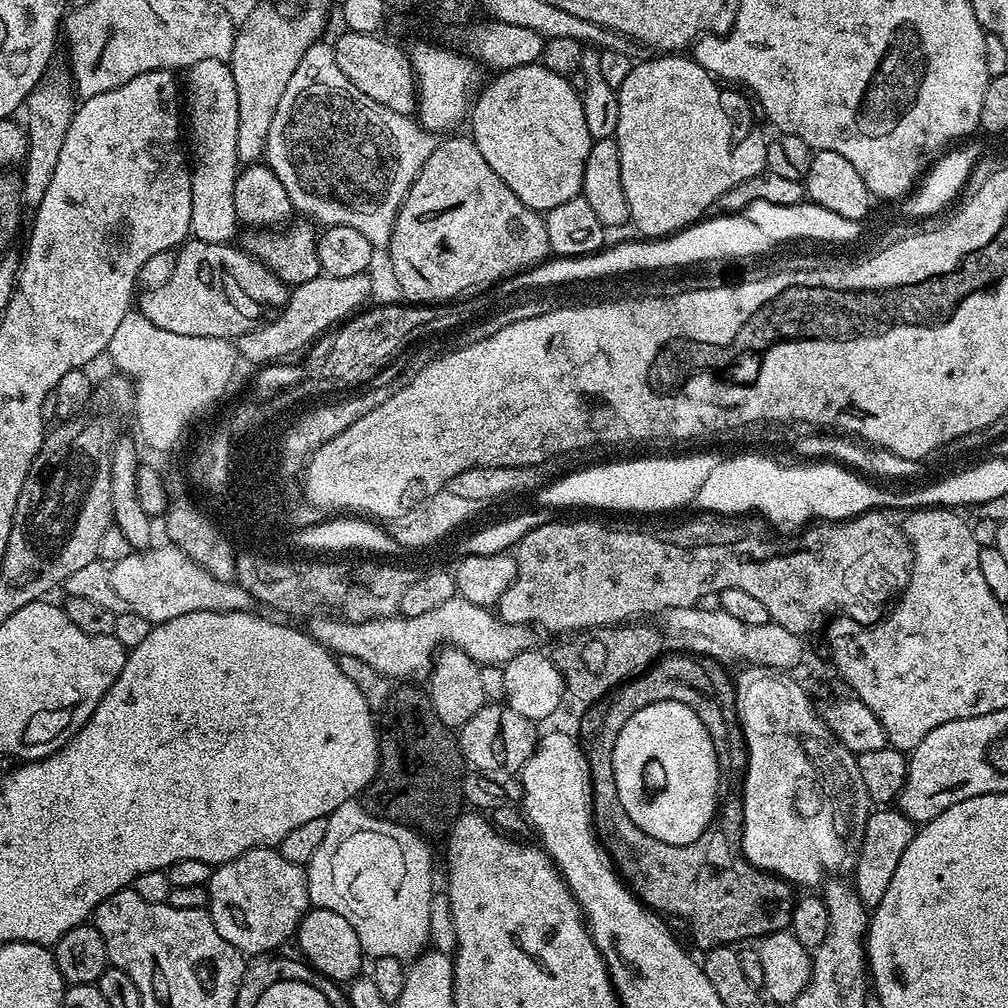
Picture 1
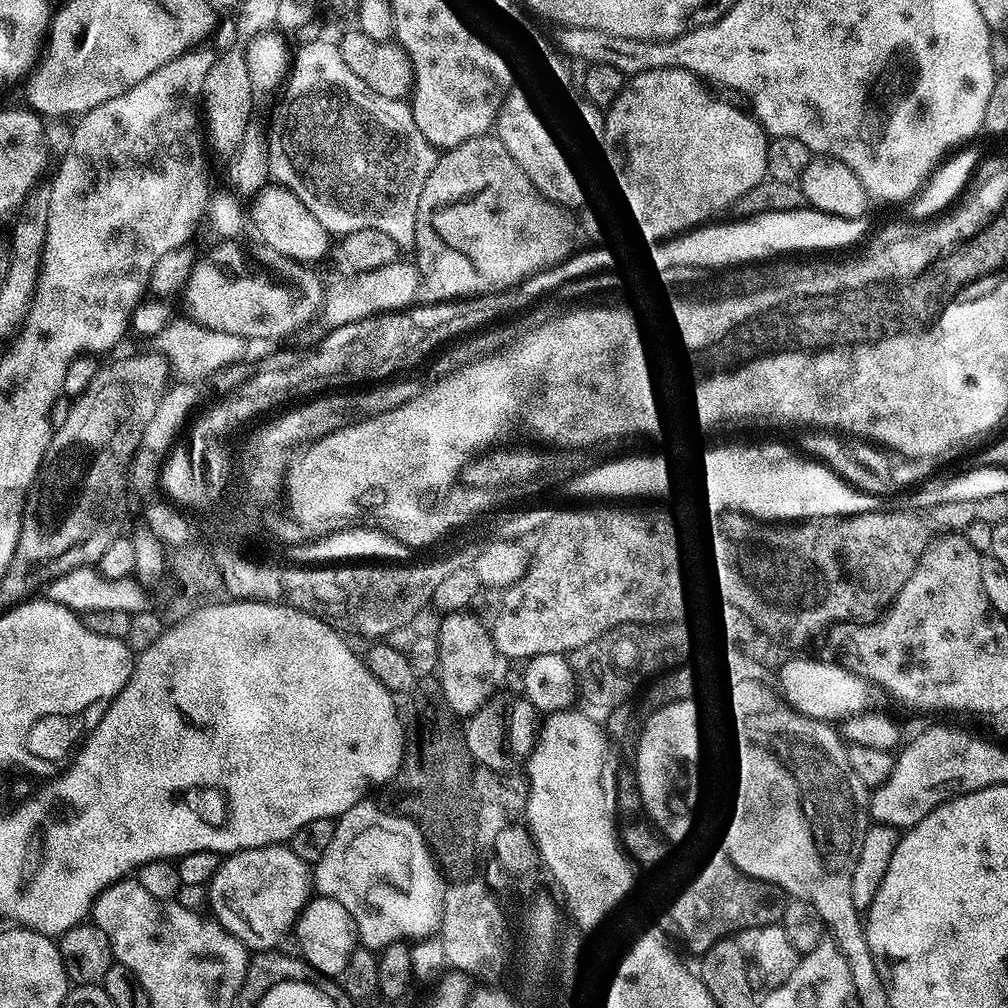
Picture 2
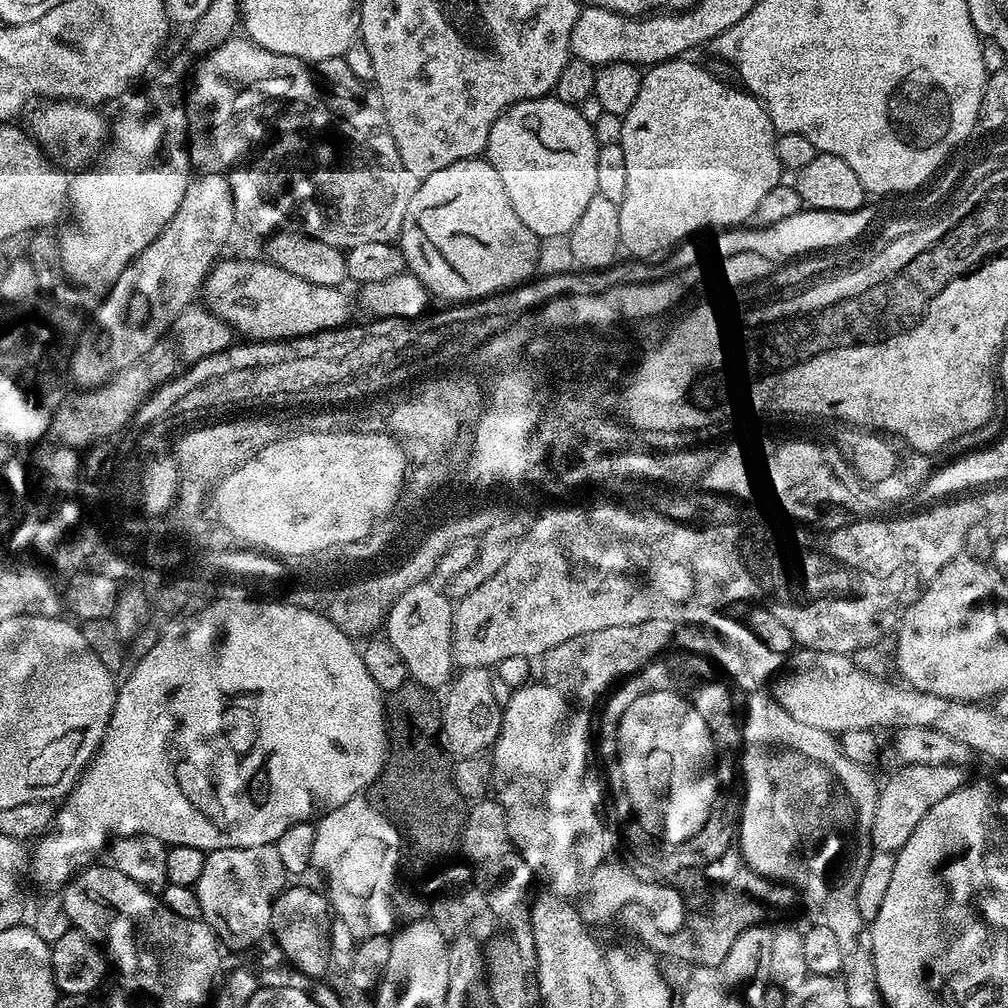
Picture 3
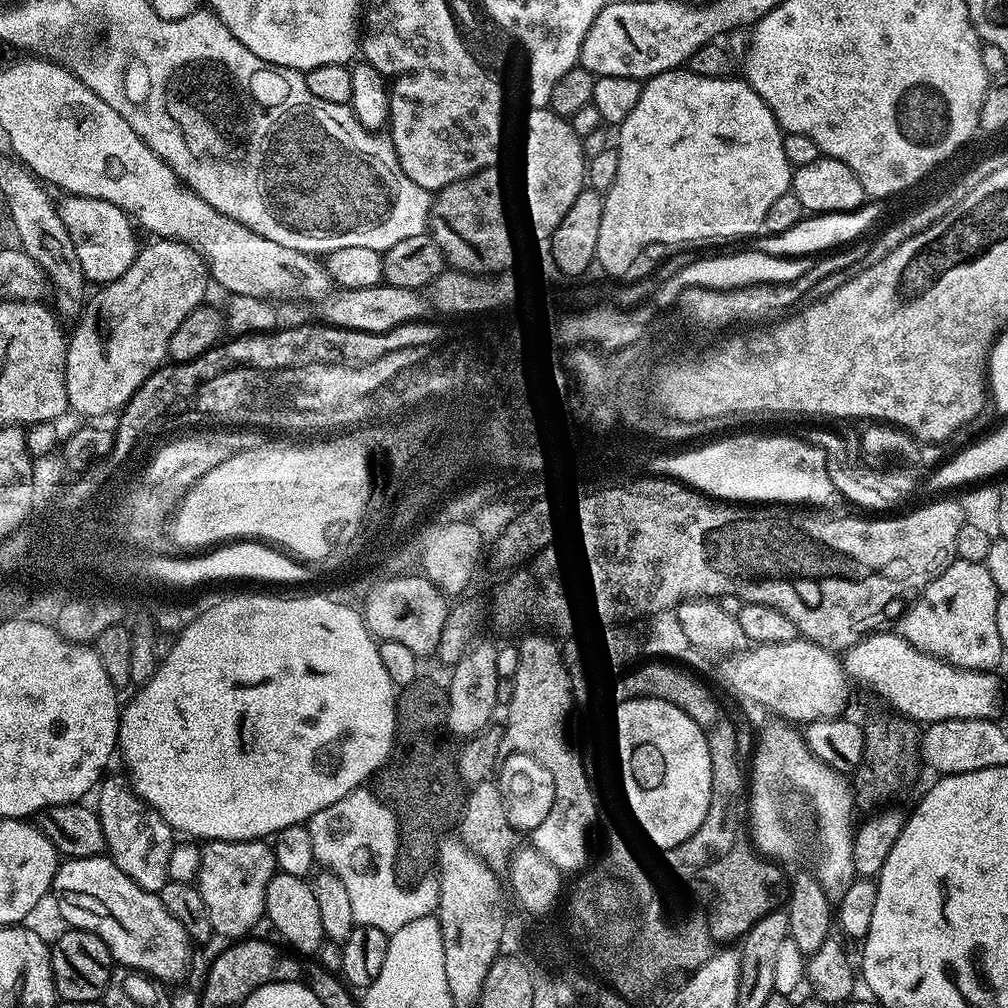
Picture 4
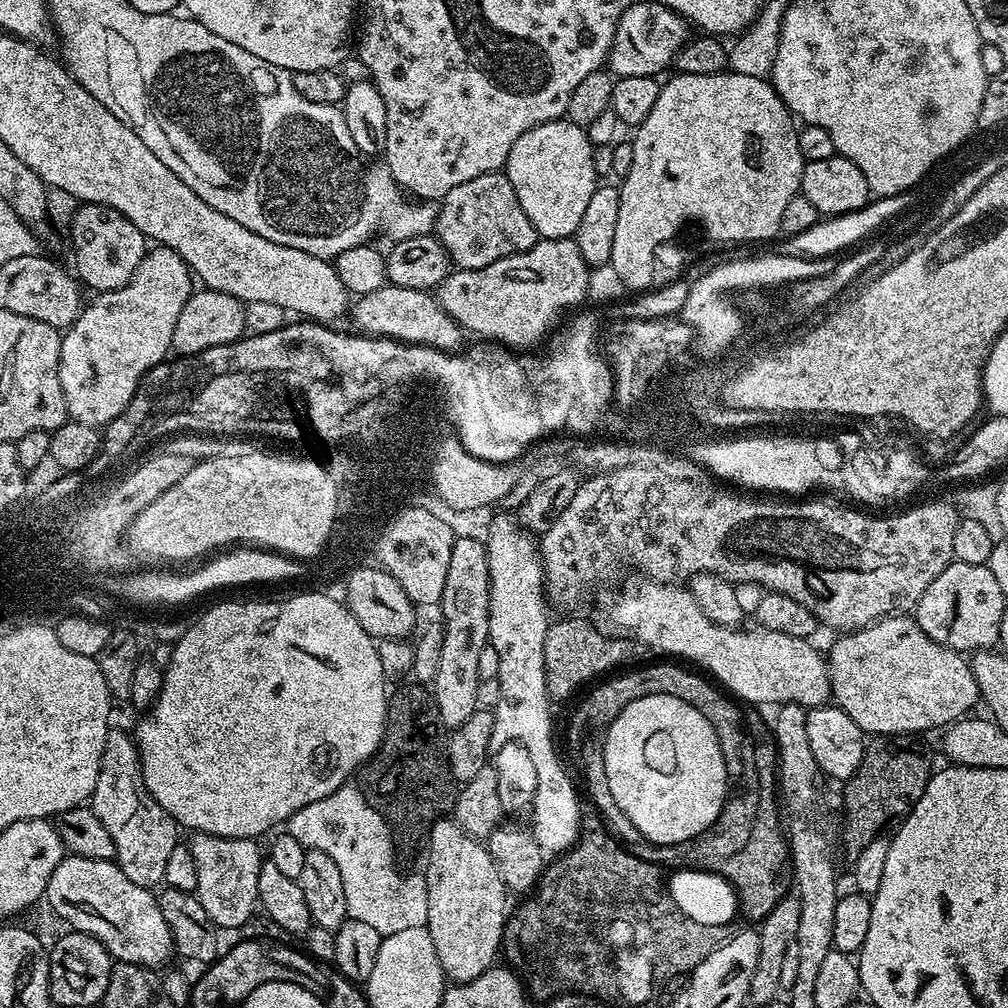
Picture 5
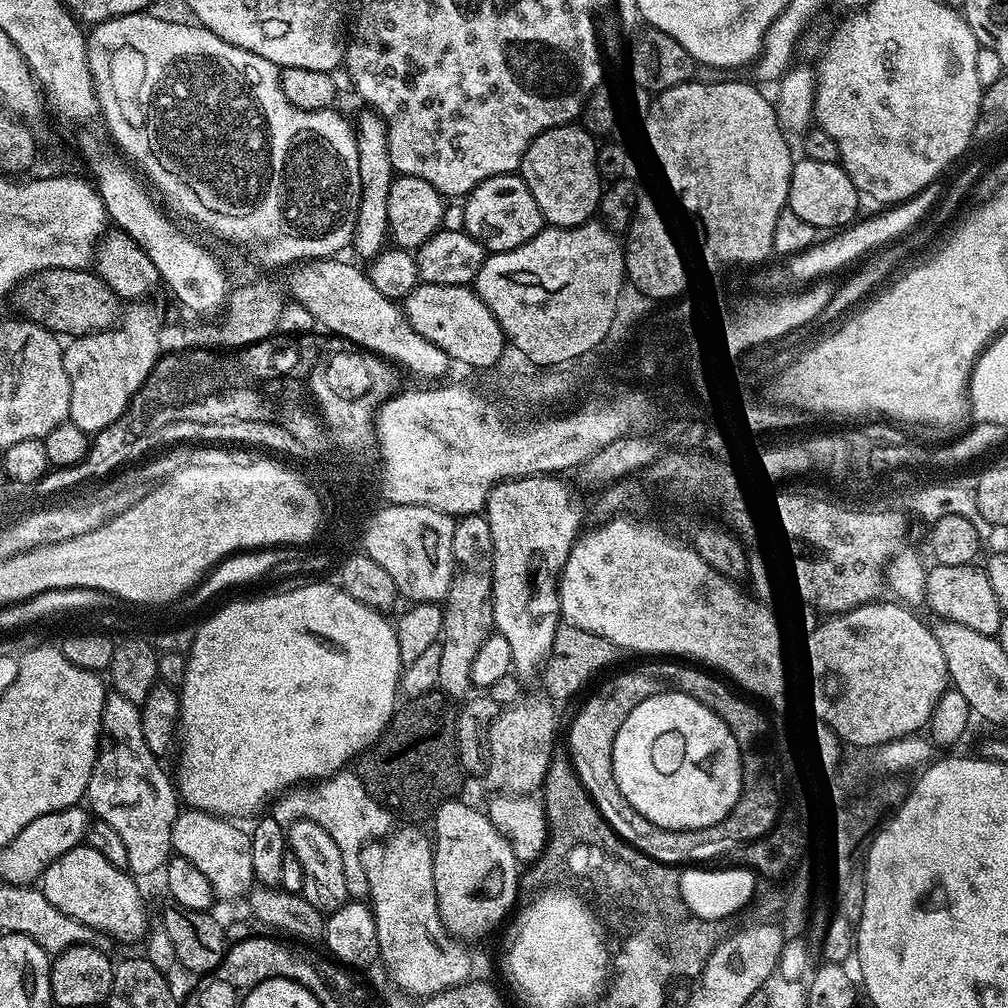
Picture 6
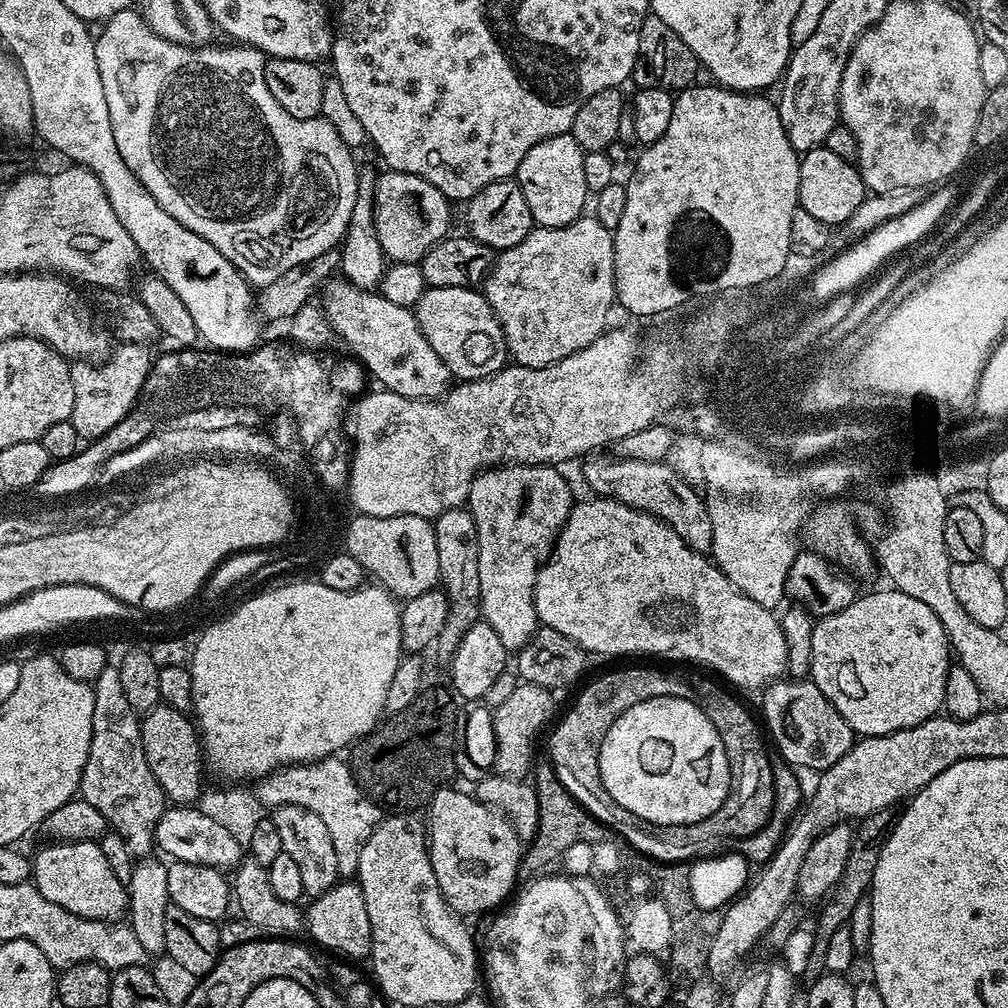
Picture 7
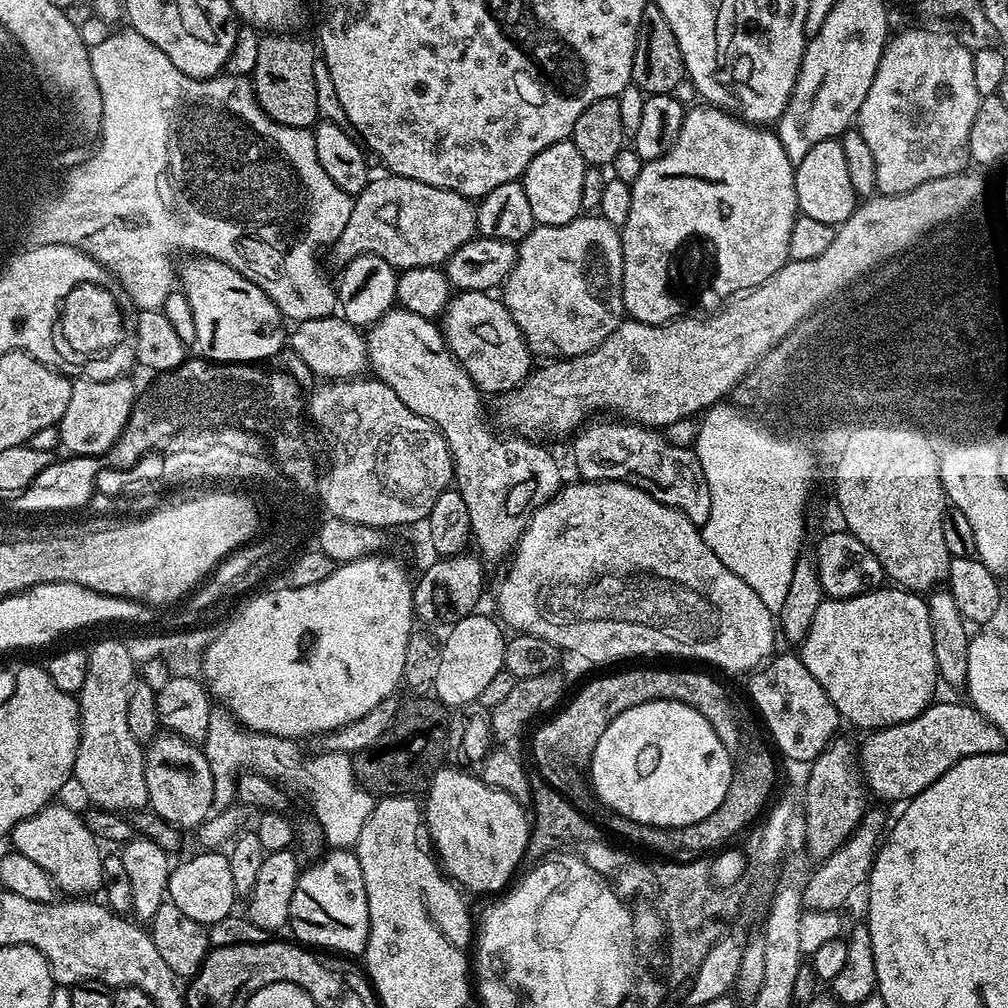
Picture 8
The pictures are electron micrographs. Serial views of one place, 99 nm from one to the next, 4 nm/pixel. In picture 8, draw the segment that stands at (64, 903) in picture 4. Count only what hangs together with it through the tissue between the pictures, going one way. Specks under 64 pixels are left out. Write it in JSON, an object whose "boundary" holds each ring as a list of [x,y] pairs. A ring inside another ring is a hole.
{"boundary":[[[61,802],[47,804],[38,814],[18,822],[10,833],[11,847],[21,852],[52,876],[66,894],[92,894],[104,882],[104,856],[101,841],[88,828],[87,819]]]}

